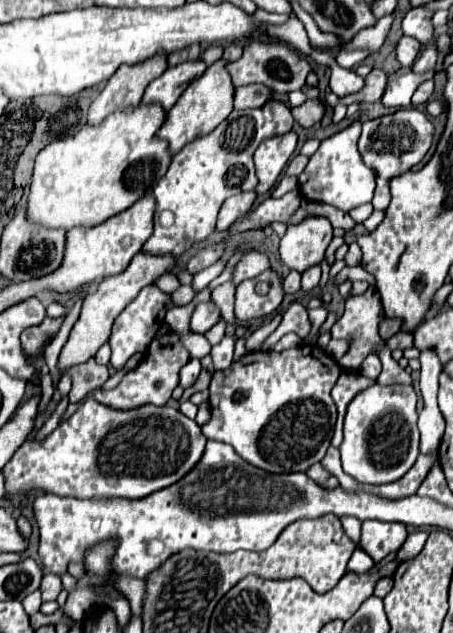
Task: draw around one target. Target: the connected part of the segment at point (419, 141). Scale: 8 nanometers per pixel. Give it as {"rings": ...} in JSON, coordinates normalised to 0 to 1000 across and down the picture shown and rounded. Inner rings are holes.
{"rings":[[[896,169],[879,172],[870,179],[857,179],[834,188],[812,188],[799,194],[799,213],[790,223],[795,245],[804,258],[826,270],[830,276],[830,305],[821,314],[826,330],[852,333],[861,324],[861,302],[857,302],[857,286],[874,276],[896,273],[905,264],[927,258],[927,251],[940,245],[949,235],[958,213],[958,197],[945,191],[940,179],[932,179],[918,169]]]}

